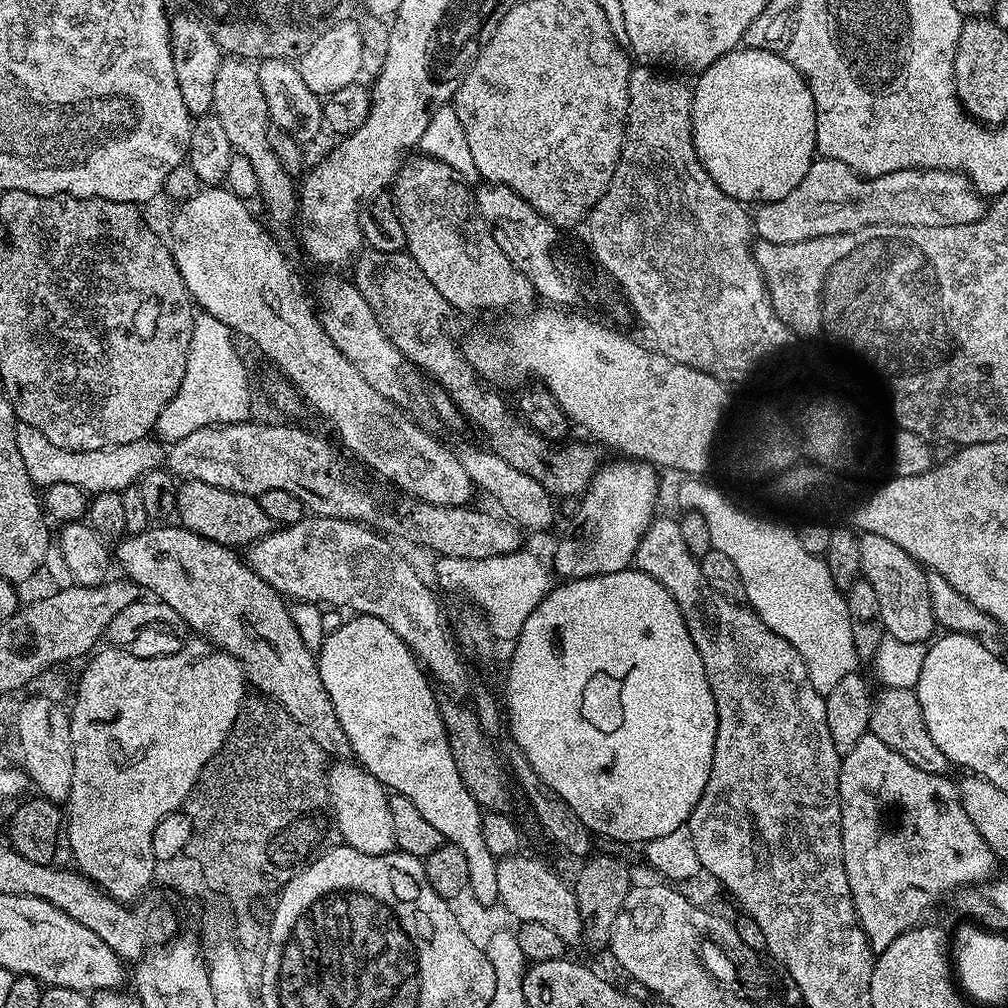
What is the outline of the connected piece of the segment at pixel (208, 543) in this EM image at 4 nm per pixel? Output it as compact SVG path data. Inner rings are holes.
M175 526L176 528L148 528L145 532L140 532L137 536L128 534L123 537L115 545L114 560L121 568L123 575L127 579L133 580L145 593L151 594L155 599L161 600L166 606L170 606L170 610L174 610L182 617L184 623L197 637L203 638L210 644L215 644L222 652L228 652L232 657L244 668L244 674L249 685L252 684L258 691L262 692L265 697L271 698L275 703L280 704L290 714L290 718L294 720L302 728L306 730L306 734L310 734L310 738L314 738L314 742L318 742L318 746L324 751L325 757L328 758L348 758L353 755L350 742L346 738L346 730L342 730L342 722L338 722L338 714L334 714L334 702L330 702L330 694L326 690L326 686L322 686L322 674L317 657L302 642L302 634L298 634L298 626L294 626L292 614L289 605L286 603L285 597L279 592L275 592L269 584L262 578L258 578L258 574L243 559L236 557L237 553L229 548L227 544L219 544L213 540L208 540L205 536L200 536L197 532L191 532L183 526Z

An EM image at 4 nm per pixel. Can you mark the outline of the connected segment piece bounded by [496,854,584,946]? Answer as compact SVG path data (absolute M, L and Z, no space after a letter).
M525 854L503 857L497 863L499 903L516 919L516 922L542 922L558 932L564 939L565 945L572 946L575 940L579 941L584 935L584 919L580 917L576 893L556 872L551 872L540 860L531 860Z

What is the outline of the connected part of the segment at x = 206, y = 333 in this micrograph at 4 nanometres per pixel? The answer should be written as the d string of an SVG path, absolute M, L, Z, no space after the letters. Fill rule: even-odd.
M197 311L192 318L192 337L190 338L190 350L186 358L186 375L178 394L174 394L171 402L158 414L155 435L164 442L175 442L186 438L199 428L211 428L222 424L243 424L249 419L248 411L252 408L252 392L248 389L248 372L236 353L232 329L226 327L218 318L214 318L208 312Z

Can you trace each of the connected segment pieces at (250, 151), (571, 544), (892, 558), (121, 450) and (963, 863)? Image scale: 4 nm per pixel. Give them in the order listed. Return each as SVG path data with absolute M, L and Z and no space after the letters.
M239 58L221 59L218 78L214 78L214 102L212 112L222 122L226 138L230 138L232 151L237 157L245 156L252 167L252 176L260 187L260 196L264 199L264 208L276 224L288 224L297 219L298 200L294 195L293 177L283 168L274 147L274 140L268 137L270 121L268 103L262 94L261 73L255 72L251 63Z
M616 458L613 464L600 467L582 493L572 529L561 538L550 559L551 571L564 580L581 580L629 567L636 559L642 534L654 519L656 472L653 465L631 458Z
M865 532L860 536L860 570L863 579L874 586L874 594L878 594L880 620L891 639L907 644L924 644L933 639L938 625L930 604L928 577L915 558L906 554L902 546L890 542L890 538Z
M17 423L16 441L18 454L22 454L22 462L26 462L26 470L32 483L37 486L66 483L83 488L89 494L98 492L123 493L137 483L148 471L159 469L166 460L166 448L159 439L145 438L138 442L126 442L113 448L102 450L62 450L42 434L42 430L34 430L34 426Z
M871 734L864 735L856 746L840 761L840 825L842 826L842 850L844 851L844 865L846 866L846 878L850 882L850 894L854 902L854 910L858 914L860 928L866 934L873 953L879 954L894 942L902 933L912 928L919 928L931 917L933 909L945 899L947 892L955 893L965 886L982 884L993 879L992 872L998 867L996 856L986 844L986 838L974 830L974 822L970 822L969 815L960 801L960 789L955 783L948 781L944 774L930 774L926 770L918 770L914 762L906 762L902 754L890 750L882 738Z

